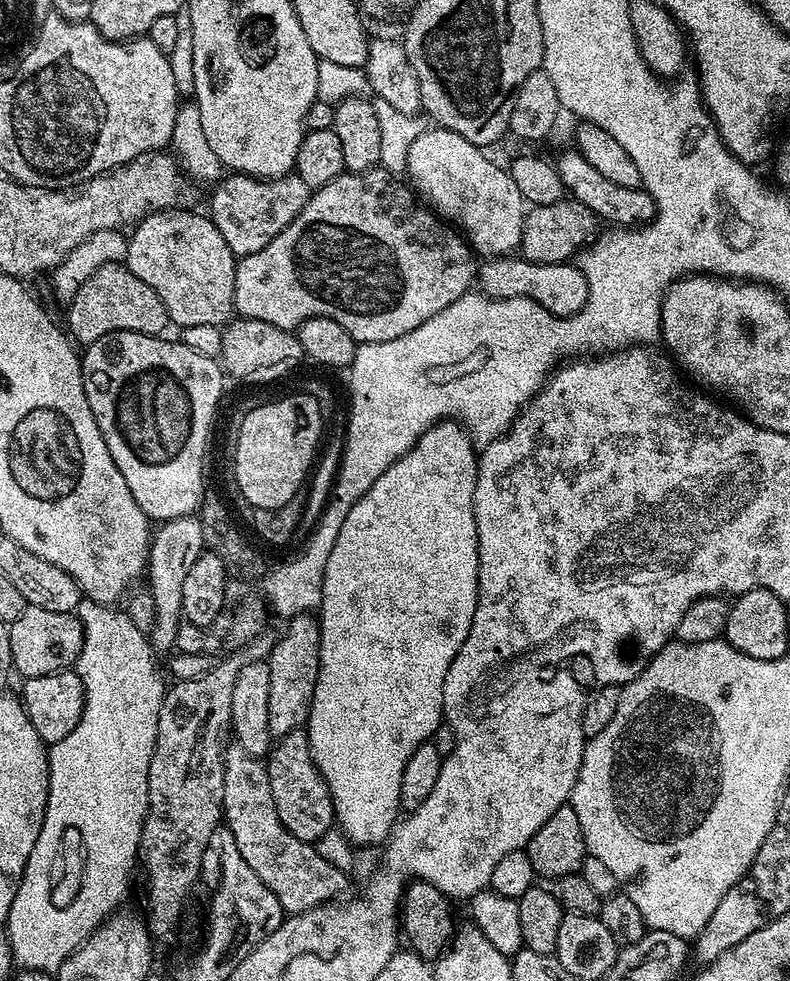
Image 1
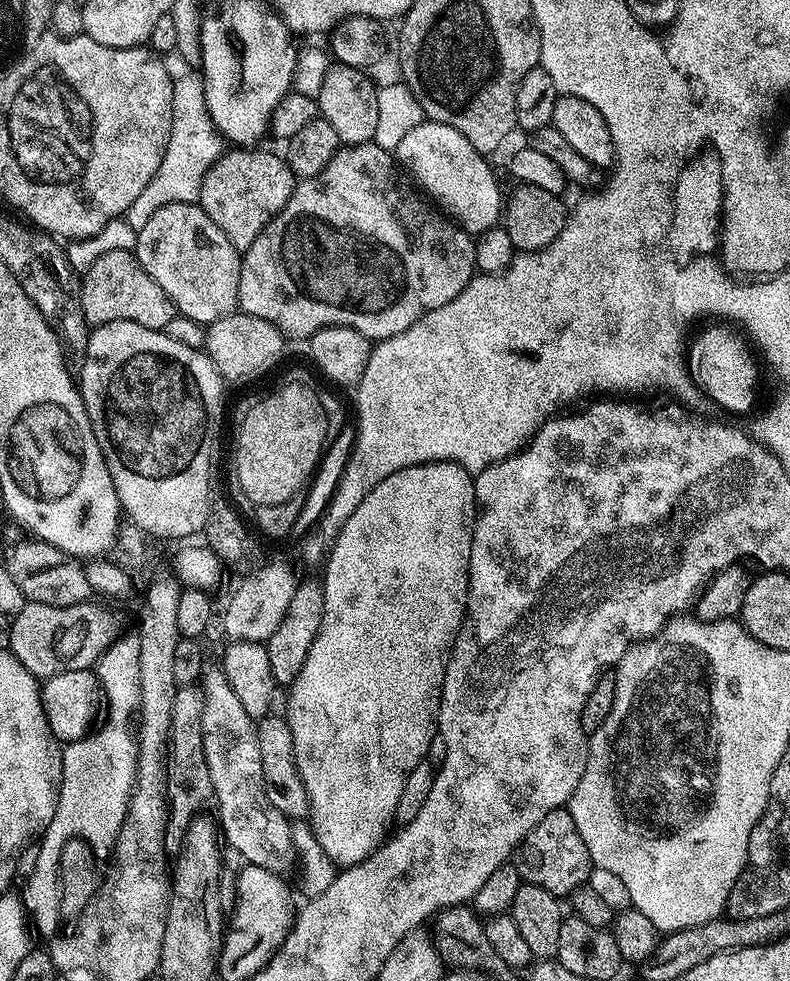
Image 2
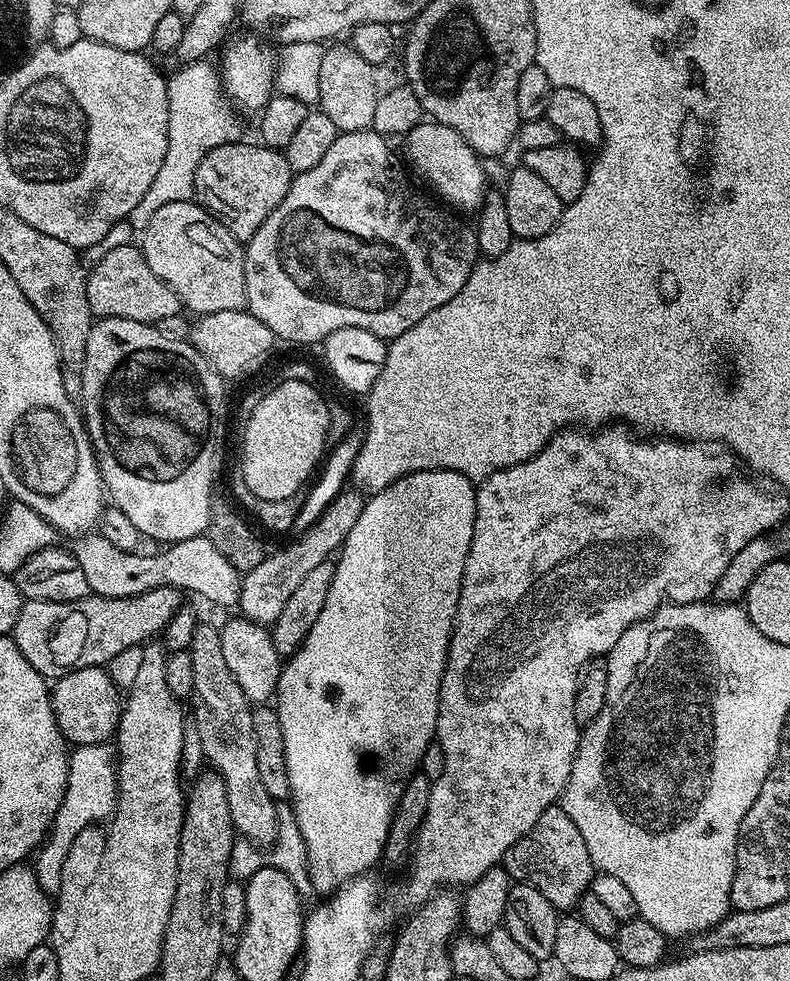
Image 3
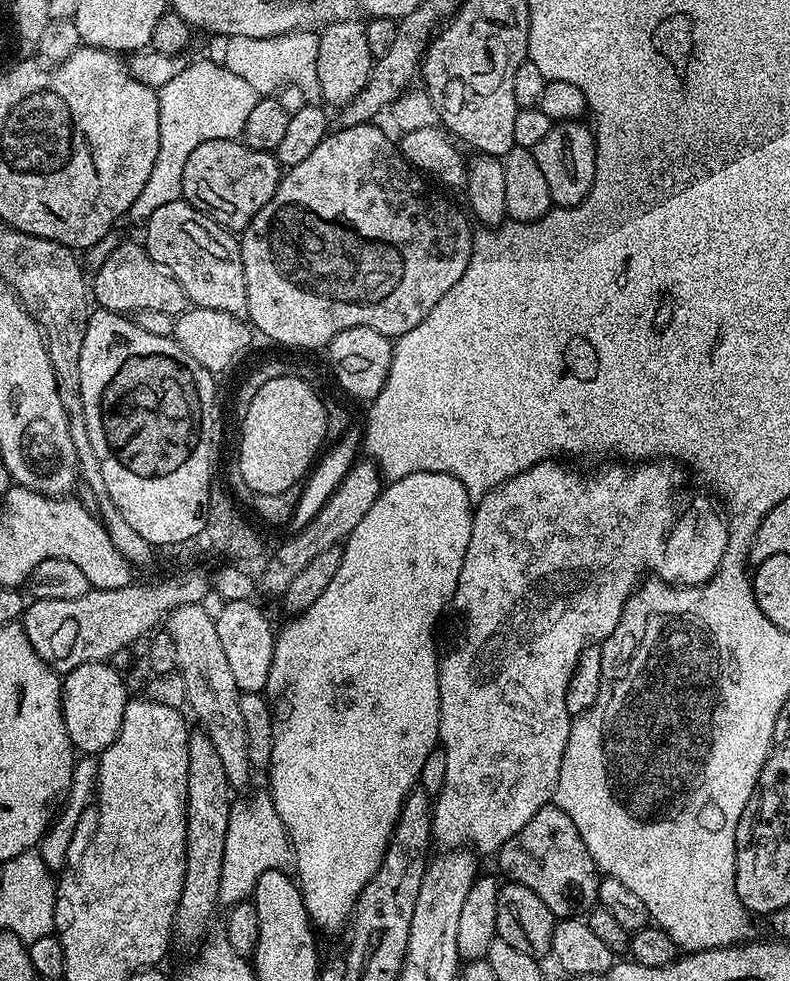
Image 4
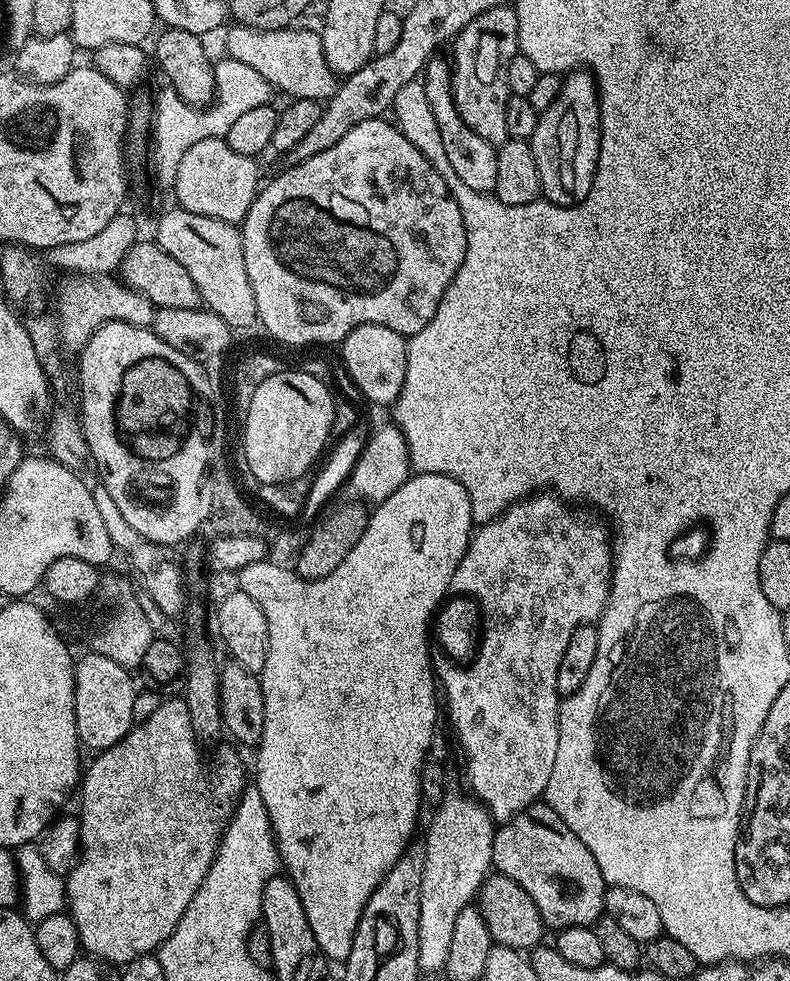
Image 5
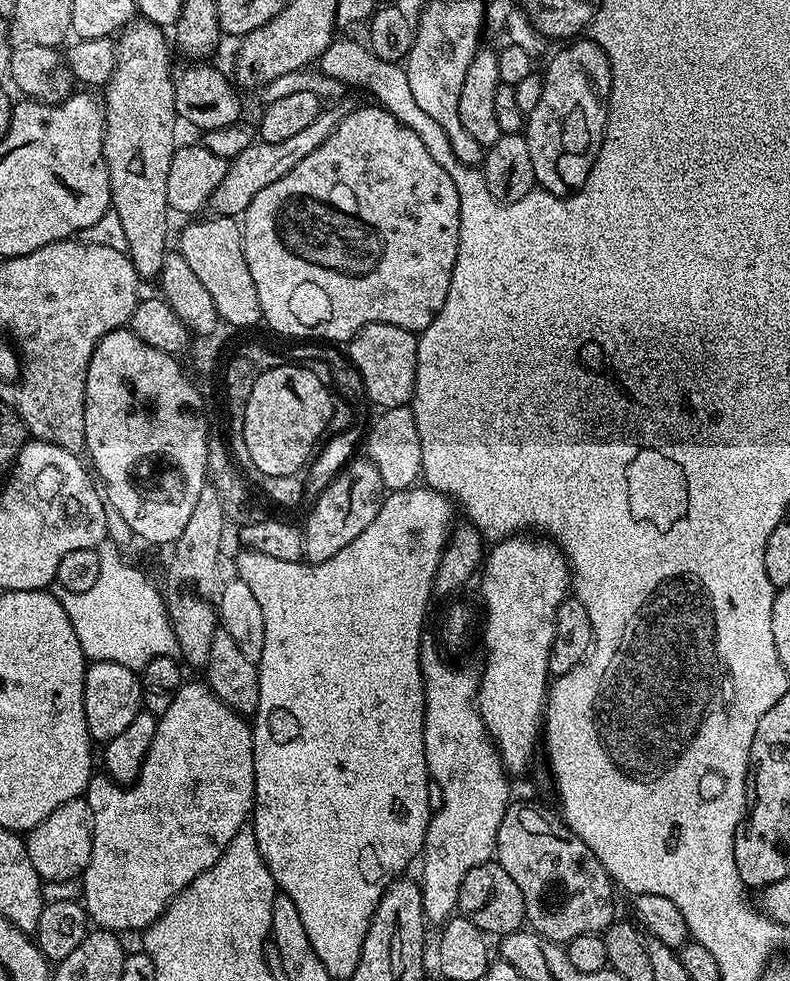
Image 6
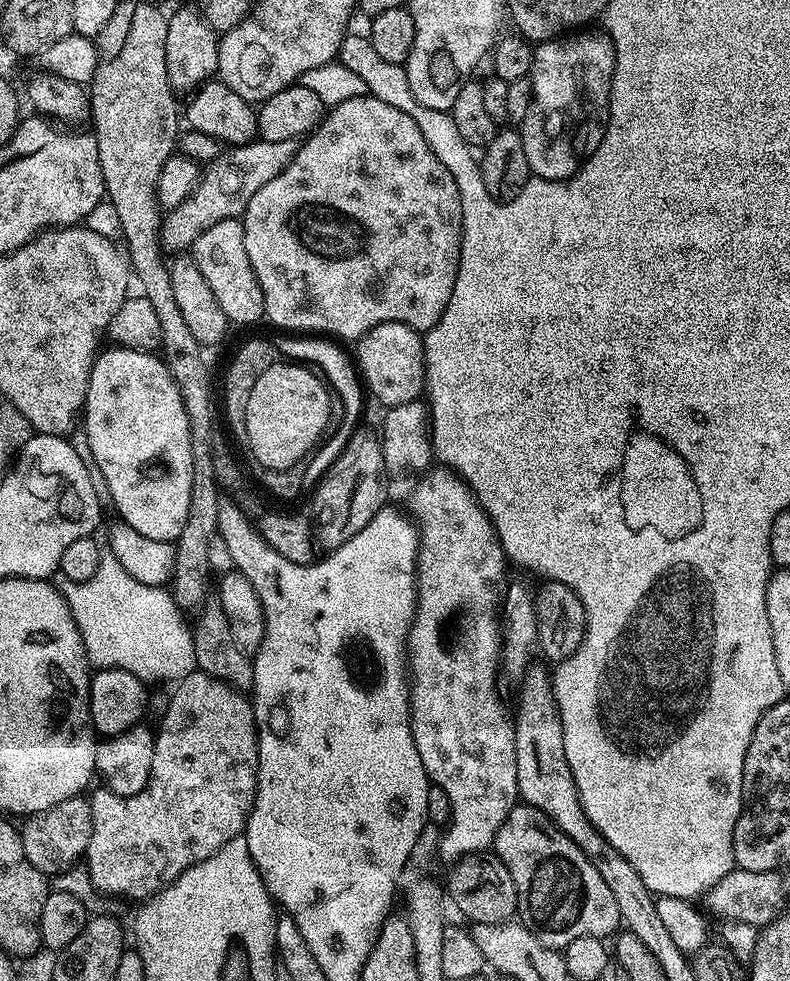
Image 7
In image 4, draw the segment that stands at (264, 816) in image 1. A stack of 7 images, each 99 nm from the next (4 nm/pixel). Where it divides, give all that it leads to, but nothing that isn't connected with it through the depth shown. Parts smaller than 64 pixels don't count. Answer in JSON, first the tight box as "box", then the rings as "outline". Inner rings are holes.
{"box":[166,603,254,789],"outline":[[[203,603],[183,604],[178,606],[168,615],[166,630],[174,638],[174,646],[178,650],[178,662],[176,663],[180,677],[186,682],[186,694],[188,695],[187,707],[197,716],[199,727],[210,734],[210,740],[218,749],[218,755],[222,757],[222,766],[226,770],[229,789],[244,788],[248,779],[254,775],[254,769],[248,760],[248,735],[246,726],[242,722],[242,706],[240,705],[241,690],[234,682],[234,673],[230,671],[230,665],[226,654],[222,651],[222,642],[218,639],[218,626],[215,620],[206,614]]]}

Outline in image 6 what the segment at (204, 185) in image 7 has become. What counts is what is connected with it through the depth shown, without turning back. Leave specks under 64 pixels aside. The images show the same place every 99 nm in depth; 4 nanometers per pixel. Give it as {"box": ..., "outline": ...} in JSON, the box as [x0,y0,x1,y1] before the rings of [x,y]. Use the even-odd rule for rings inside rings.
{"box":[210,107,345,217],"outline":[[[325,107],[318,114],[318,118],[314,118],[314,122],[310,122],[310,126],[305,126],[300,133],[292,135],[291,138],[269,144],[254,142],[246,150],[242,150],[242,154],[238,154],[238,158],[230,161],[222,182],[218,182],[218,190],[214,190],[210,201],[210,208],[213,208],[211,211],[218,216],[243,217],[250,202],[254,202],[254,194],[266,190],[266,186],[278,182],[278,178],[282,178],[282,174],[290,174],[290,170],[294,170],[294,166],[298,166],[298,162],[302,162],[302,158],[314,154],[314,150],[318,150],[318,146],[322,146],[322,142],[326,142],[326,138],[330,138],[330,134],[345,115],[345,109]]]}

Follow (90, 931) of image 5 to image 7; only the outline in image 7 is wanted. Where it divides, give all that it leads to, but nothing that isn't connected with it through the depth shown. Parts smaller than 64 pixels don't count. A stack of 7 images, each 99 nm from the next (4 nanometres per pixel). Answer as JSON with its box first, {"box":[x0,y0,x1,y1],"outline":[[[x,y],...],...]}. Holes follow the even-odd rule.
{"box":[86,670,258,898],"outline":[[[199,670],[192,672],[184,680],[175,685],[172,697],[168,700],[168,709],[160,720],[160,728],[155,729],[156,745],[154,746],[154,766],[150,766],[150,778],[141,792],[121,794],[112,792],[103,786],[90,796],[92,807],[92,836],[86,853],[86,869],[93,880],[95,889],[102,894],[108,892],[121,892],[124,896],[140,896],[147,898],[154,892],[160,892],[168,884],[172,884],[186,871],[191,864],[202,862],[210,858],[226,842],[241,835],[248,827],[248,816],[256,801],[256,775],[258,774],[258,738],[256,737],[256,716],[252,712],[252,701],[243,691],[237,690],[225,680],[219,680],[208,672]]]}

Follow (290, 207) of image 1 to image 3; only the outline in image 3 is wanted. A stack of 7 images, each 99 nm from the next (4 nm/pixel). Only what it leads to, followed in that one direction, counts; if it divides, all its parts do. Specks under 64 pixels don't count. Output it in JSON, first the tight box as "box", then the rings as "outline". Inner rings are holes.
{"box":[194,142,294,242],"outline":[[[259,142],[220,145],[210,150],[194,174],[195,199],[200,207],[212,213],[236,240],[246,242],[266,222],[278,202],[286,198],[294,175],[283,151],[266,148]]]}

